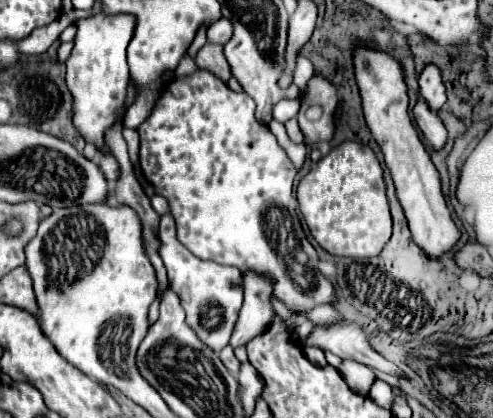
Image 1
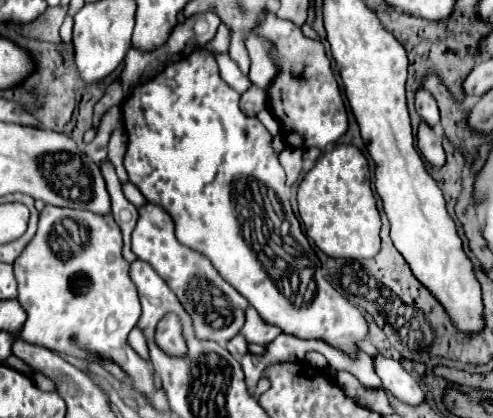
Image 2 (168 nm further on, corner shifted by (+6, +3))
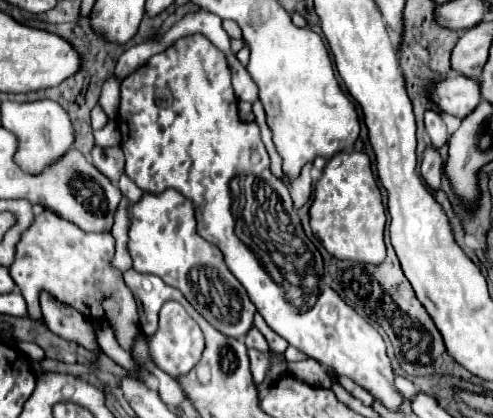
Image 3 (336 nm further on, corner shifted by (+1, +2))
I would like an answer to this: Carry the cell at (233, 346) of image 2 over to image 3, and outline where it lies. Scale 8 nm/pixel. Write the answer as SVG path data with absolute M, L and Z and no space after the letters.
M251 328L249 334L245 336L245 346L247 348L255 348L255 350L261 350L261 352L269 352L269 346L263 338L263 334L257 330L257 328Z

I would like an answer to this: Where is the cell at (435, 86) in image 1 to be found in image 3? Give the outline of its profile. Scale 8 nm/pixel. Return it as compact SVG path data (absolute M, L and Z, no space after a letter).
M427 110L425 112L425 130L431 138L431 144L435 148L441 148L447 140L449 140L449 134L447 134L447 126L441 118L441 114L437 110Z

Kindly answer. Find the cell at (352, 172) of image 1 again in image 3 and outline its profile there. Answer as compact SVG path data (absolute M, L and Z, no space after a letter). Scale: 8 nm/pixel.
M355 150L339 152L325 164L323 176L315 184L309 216L313 234L331 256L367 264L381 264L385 260L383 228L387 216L367 154Z

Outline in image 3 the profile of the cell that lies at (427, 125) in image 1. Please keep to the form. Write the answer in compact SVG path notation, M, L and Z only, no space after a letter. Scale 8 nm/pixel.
M431 144L425 148L425 154L423 154L421 176L423 176L425 184L431 186L431 190L439 190L441 176L443 176L443 158L441 158L439 150L433 148Z

